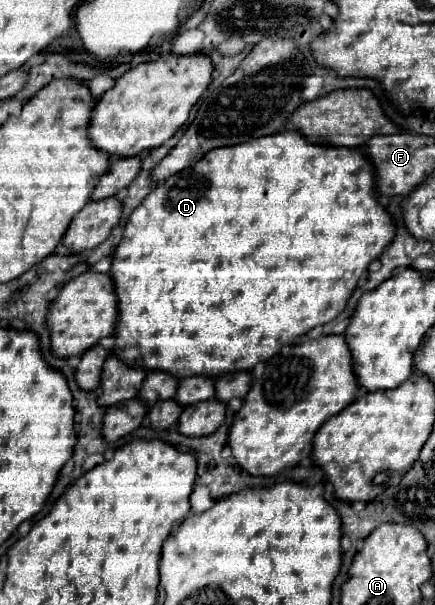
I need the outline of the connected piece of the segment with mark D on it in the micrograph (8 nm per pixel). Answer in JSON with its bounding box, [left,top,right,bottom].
[108,131,392,379]

